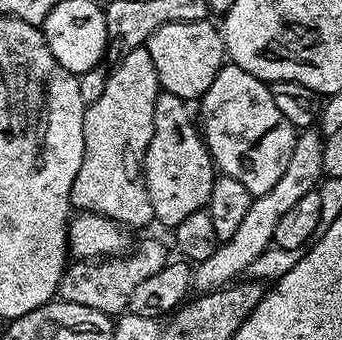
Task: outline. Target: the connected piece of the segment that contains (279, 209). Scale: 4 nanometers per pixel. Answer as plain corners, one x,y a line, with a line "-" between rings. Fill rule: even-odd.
305,129
300,132
291,149
291,161
287,161
287,169
283,169
283,177
275,181
275,185
267,193
256,196
247,209
239,229
235,229
230,239
218,242
215,253
207,257
207,261
193,267
193,287
198,292
218,290
244,274
255,257
263,253
272,244
275,237
275,225
305,194
311,193
322,182
323,145
325,140
317,129
-
237,275
237,276
236,276

